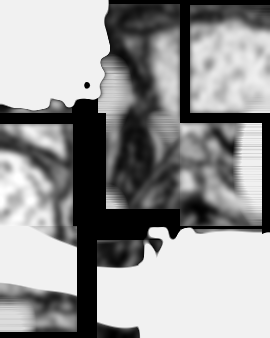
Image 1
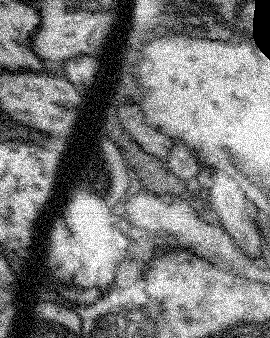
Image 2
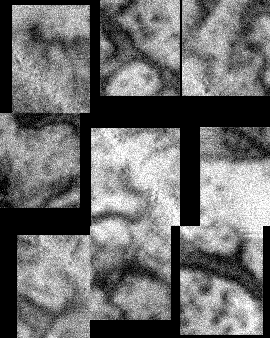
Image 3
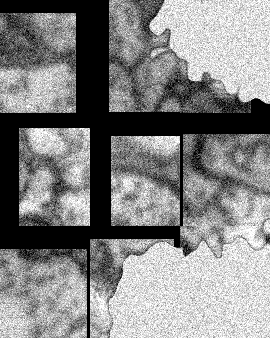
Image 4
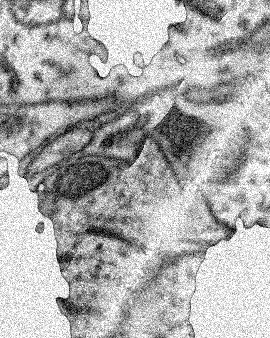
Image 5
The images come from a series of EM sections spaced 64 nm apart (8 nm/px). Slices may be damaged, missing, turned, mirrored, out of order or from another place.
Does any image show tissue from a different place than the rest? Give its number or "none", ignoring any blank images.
5

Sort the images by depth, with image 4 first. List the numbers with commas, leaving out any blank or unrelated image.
4, 3, 2, 1

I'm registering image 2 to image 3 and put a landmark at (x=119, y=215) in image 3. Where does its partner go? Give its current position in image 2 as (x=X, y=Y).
(x=41, y=79)

